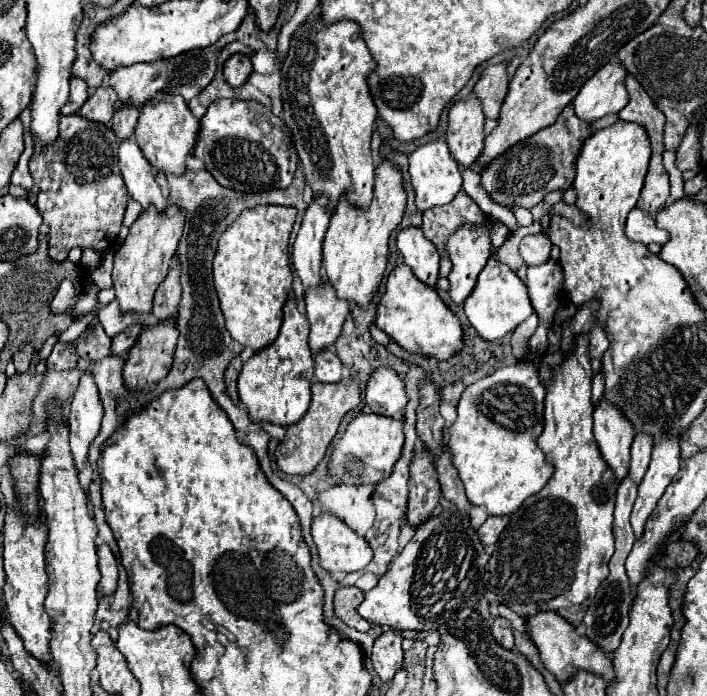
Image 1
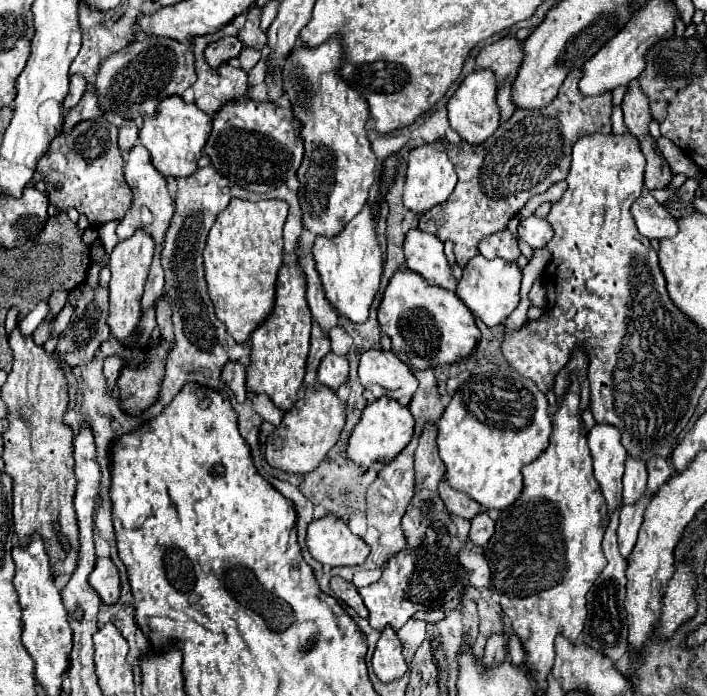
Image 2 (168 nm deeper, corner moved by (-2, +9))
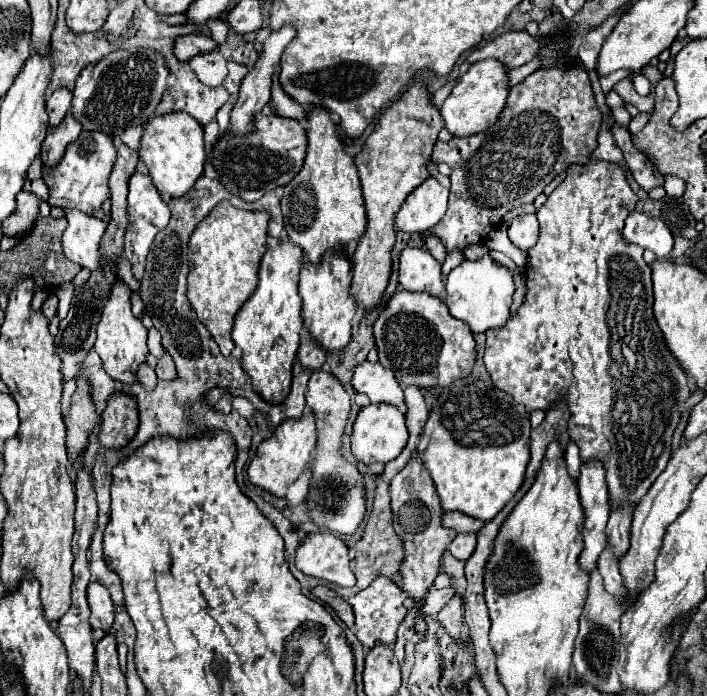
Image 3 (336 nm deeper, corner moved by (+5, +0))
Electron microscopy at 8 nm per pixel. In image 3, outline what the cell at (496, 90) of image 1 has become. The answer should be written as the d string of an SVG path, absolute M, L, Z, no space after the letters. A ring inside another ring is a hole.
M525 30L507 32L507 34L497 36L493 42L489 42L481 48L475 48L469 54L467 62L475 64L481 60L495 58L505 66L505 70L513 70L513 68L519 68L519 66L531 62L535 58L537 50L539 50L539 42L533 36L529 36Z

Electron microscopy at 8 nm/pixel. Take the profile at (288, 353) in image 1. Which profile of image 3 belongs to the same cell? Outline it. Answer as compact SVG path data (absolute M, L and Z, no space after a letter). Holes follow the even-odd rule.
M289 240L279 242L277 248L269 248L261 260L259 268L259 286L251 300L243 304L235 318L233 326L233 342L243 350L243 370L251 378L253 390L269 404L283 404L283 400L291 392L291 376L293 376L293 362L301 342L301 328L303 328L303 300L299 296L299 270L303 262L303 250Z

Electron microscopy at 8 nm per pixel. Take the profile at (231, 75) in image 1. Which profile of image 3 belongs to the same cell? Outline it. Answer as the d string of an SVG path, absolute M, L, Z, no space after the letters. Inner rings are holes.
M181 36L175 42L175 56L181 62L189 62L191 58L195 58L199 54L213 52L215 48L217 48L217 44L207 36Z

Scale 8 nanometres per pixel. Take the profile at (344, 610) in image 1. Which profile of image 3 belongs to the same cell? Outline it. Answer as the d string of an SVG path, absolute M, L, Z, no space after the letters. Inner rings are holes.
M315 586L315 588L313 588L313 596L317 596L319 600L323 600L325 604L329 604L329 606L337 612L337 616L339 616L349 628L353 628L353 624L355 624L353 608L351 608L337 592L333 592L333 590L327 588L327 586Z

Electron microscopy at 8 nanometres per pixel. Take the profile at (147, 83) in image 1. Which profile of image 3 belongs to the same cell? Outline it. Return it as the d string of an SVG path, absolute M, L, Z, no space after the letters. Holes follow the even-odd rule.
M129 48L103 56L79 74L73 90L73 116L81 120L85 130L101 130L105 134L123 134L131 126L145 124L167 94L167 78L171 70L165 58L153 48Z

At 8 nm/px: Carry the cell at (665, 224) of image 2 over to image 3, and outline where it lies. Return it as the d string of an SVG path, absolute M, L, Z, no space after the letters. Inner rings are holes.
M635 210L627 216L623 236L631 244L653 250L657 254L657 258L665 258L673 250L673 236L671 236L669 228L665 226L665 222L659 218L653 218L645 212Z

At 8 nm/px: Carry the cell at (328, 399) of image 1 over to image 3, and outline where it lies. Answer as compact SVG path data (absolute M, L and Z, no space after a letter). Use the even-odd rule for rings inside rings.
M305 412L299 420L291 418L291 420L283 420L271 438L263 440L257 448L255 458L249 464L249 480L255 486L261 486L277 496L285 496L285 492L289 490L289 486L299 478L299 474L307 468L307 464L313 458L317 446L317 428L315 428L315 416L313 412Z

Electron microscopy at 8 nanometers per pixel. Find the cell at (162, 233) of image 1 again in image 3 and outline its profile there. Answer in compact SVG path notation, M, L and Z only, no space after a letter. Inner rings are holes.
M119 278L111 292L109 298L103 306L101 320L97 324L97 342L95 342L95 352L99 354L103 368L113 380L121 380L125 384L131 384L135 380L137 366L145 362L147 354L147 328L141 324L137 316L131 312L131 288Z

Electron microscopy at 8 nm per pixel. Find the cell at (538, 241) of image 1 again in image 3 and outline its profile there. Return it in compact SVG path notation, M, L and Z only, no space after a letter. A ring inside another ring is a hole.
M535 214L519 216L509 226L509 240L523 250L529 250L537 244L537 234L539 234L539 222Z

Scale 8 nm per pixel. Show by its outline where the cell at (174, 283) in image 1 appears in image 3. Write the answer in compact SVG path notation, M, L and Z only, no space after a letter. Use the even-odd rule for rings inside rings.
M165 350L163 356L159 358L155 370L157 370L157 378L159 378L159 380L171 380L171 378L175 378L175 364L173 364L173 358L169 356L167 350Z

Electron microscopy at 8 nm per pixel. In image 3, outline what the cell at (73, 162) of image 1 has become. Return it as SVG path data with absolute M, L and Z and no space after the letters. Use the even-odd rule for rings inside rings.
M83 130L79 138L67 146L65 156L53 170L49 166L43 166L43 180L49 188L49 204L59 208L73 208L93 216L93 212L101 210L103 202L111 198L109 174L113 162L115 162L115 146L111 136L103 132Z

